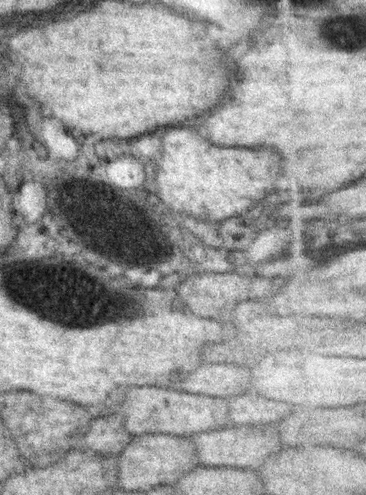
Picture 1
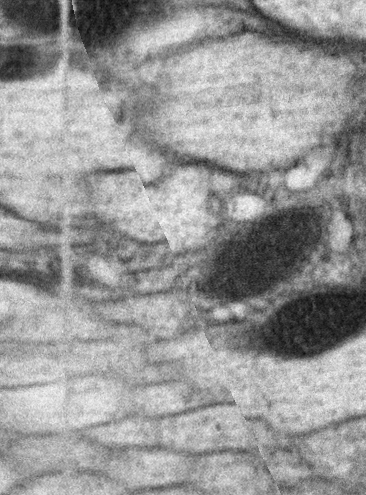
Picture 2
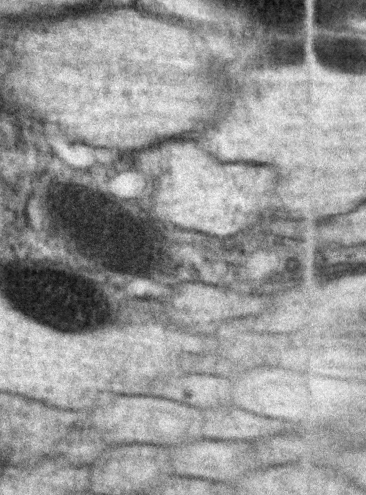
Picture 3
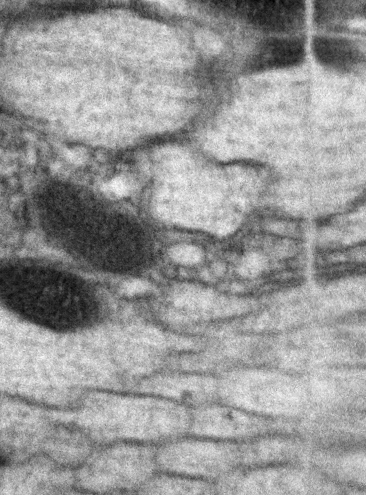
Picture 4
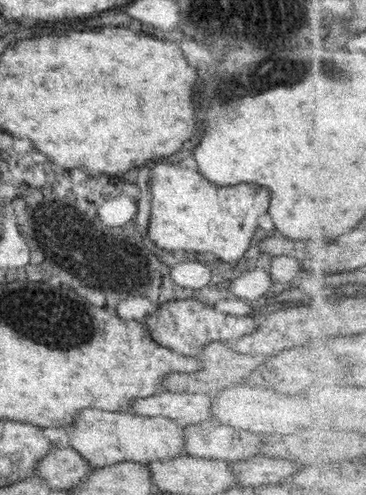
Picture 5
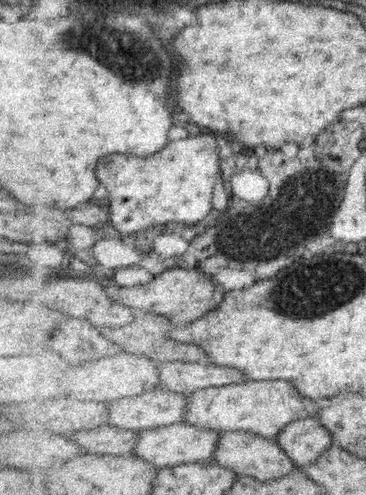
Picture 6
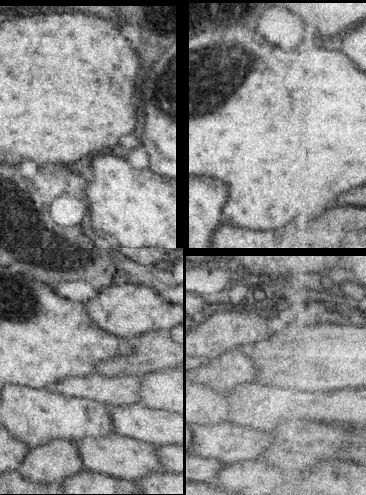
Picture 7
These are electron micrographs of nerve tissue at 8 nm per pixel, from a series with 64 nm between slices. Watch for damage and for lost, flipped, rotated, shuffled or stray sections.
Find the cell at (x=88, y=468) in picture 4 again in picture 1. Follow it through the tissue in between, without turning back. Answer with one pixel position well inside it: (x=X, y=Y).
(x=151, y=461)

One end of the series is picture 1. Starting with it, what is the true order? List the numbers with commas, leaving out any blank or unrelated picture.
1, 2, 3, 4, 5, 6, 7

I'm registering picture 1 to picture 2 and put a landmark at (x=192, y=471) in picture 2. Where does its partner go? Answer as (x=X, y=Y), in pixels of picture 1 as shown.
(x=182, y=452)

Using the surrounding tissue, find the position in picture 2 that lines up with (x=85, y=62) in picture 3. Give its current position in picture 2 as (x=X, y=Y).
(x=294, y=85)

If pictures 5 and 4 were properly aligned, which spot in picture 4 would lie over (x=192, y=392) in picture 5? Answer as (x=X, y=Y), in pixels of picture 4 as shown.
(x=183, y=371)

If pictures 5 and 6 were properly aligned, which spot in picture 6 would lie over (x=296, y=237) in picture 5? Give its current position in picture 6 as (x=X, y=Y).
(x=60, y=207)

